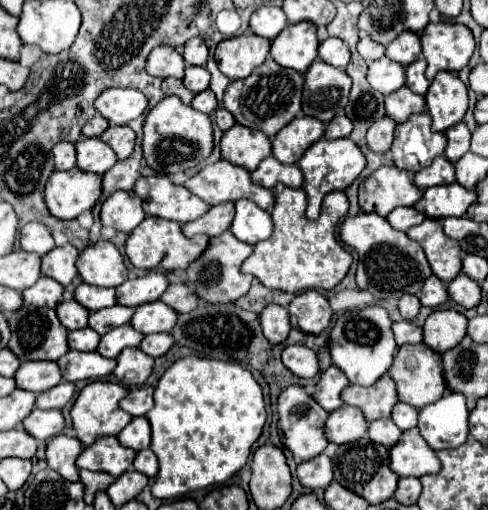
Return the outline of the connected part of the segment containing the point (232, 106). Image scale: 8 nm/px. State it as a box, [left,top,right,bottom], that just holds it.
[224,58,304,138]

